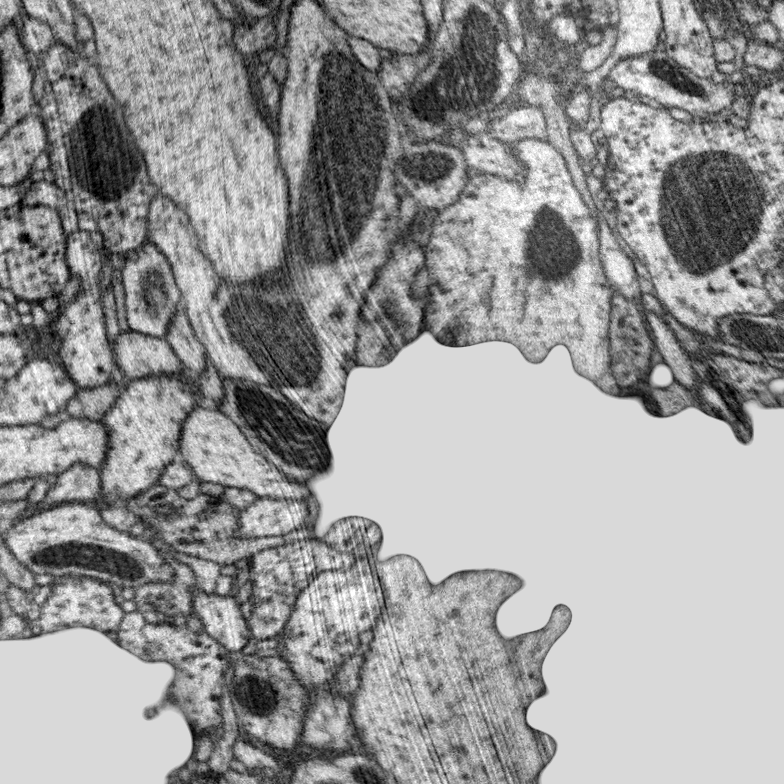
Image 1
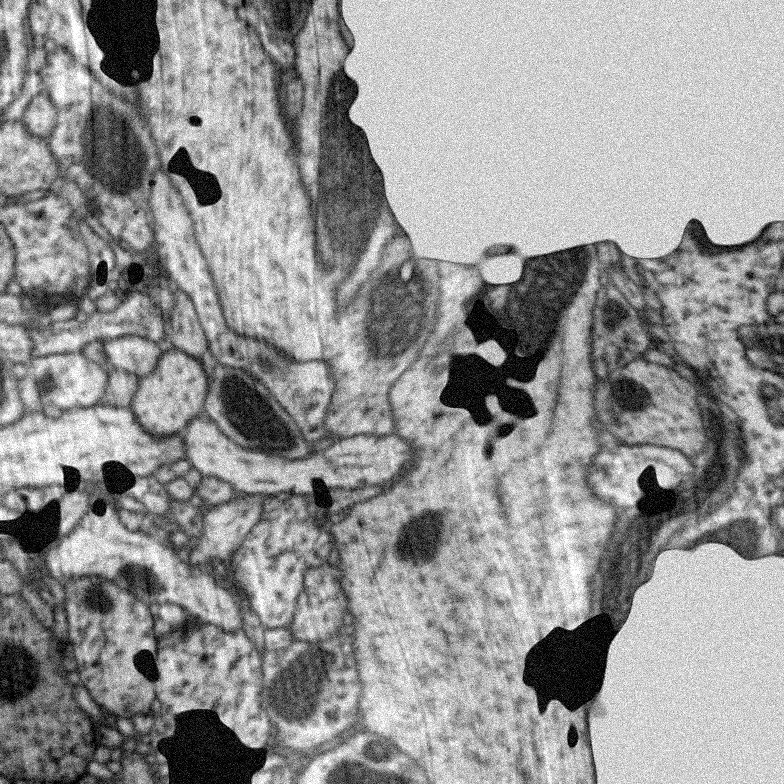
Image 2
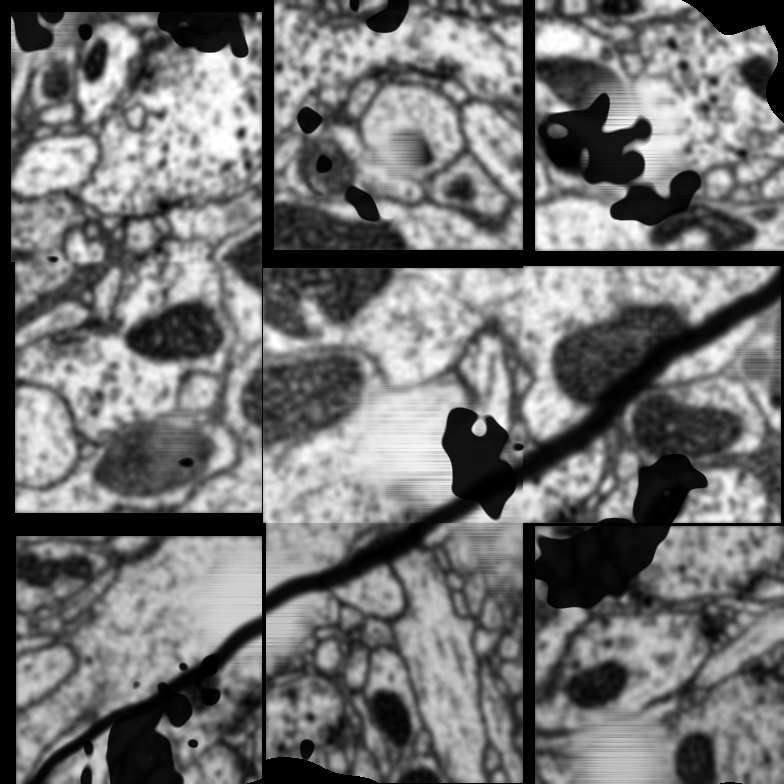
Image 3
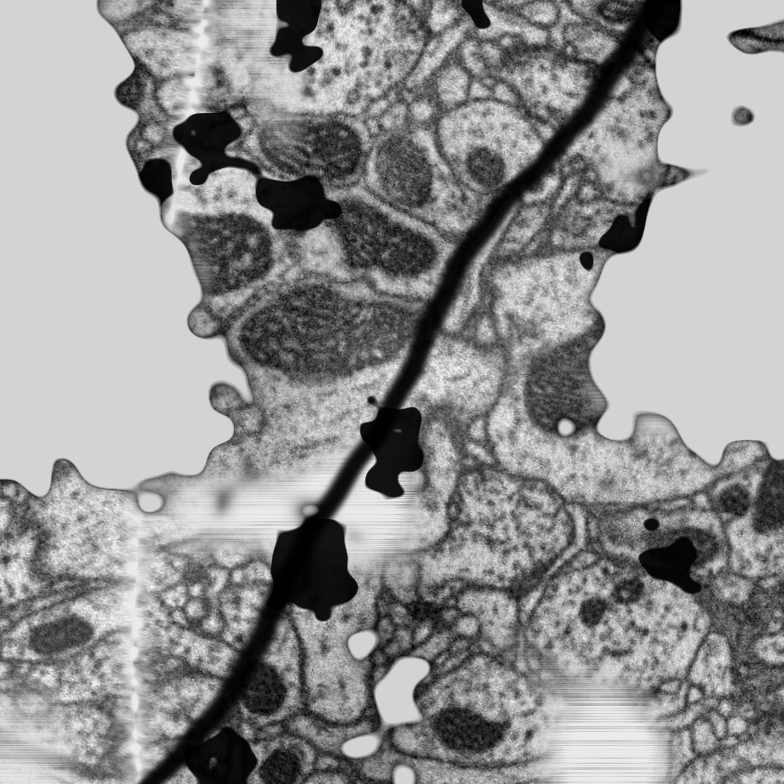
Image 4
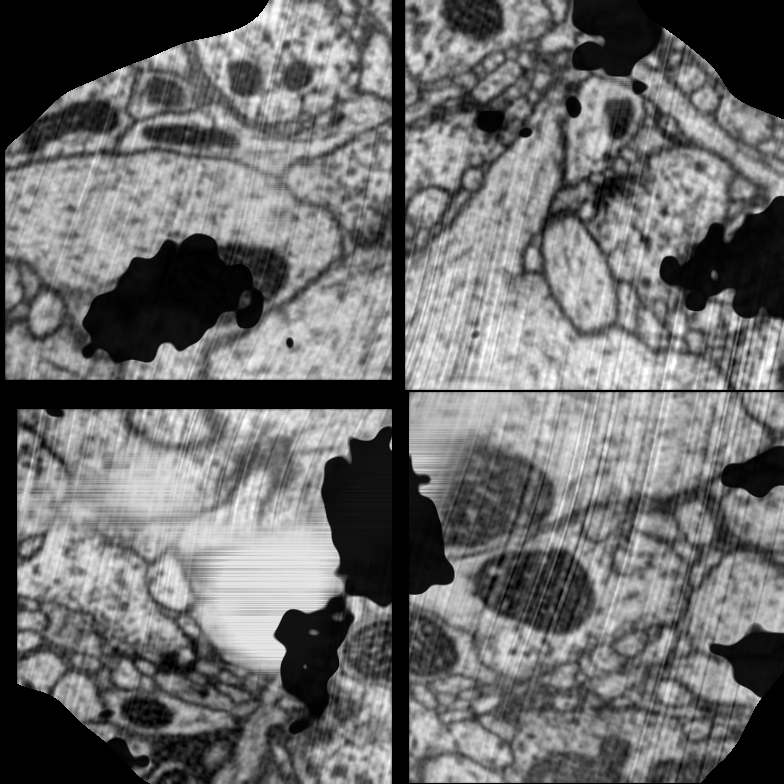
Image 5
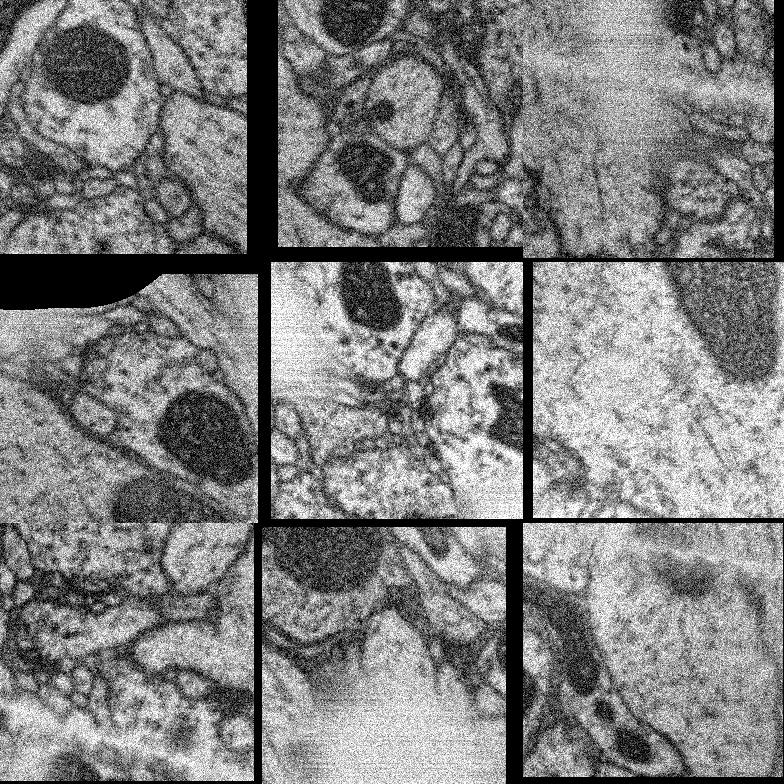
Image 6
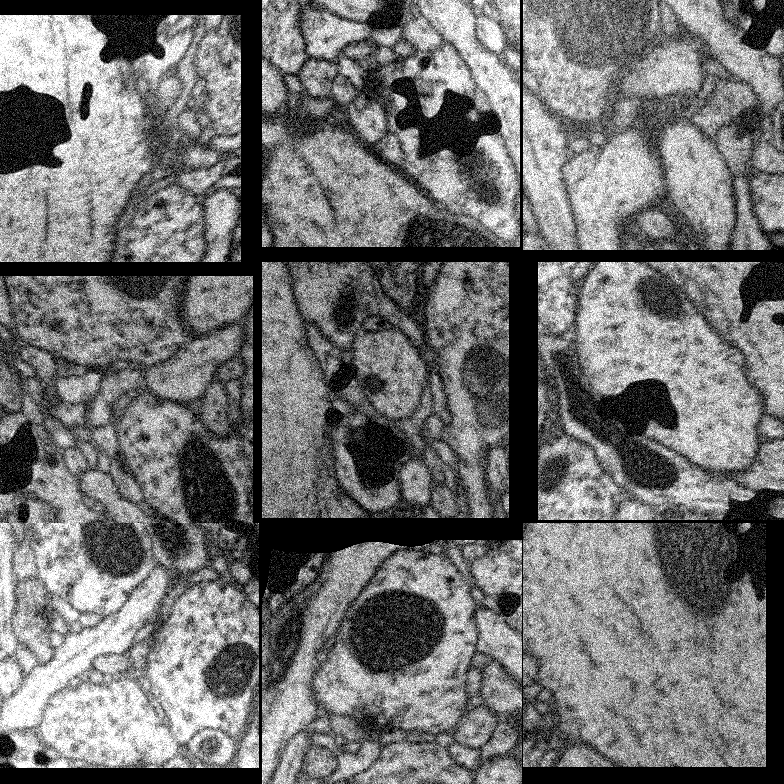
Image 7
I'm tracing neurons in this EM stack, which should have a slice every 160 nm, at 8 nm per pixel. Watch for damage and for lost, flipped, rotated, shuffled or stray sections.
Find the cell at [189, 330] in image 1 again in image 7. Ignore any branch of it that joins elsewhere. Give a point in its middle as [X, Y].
[476, 728]

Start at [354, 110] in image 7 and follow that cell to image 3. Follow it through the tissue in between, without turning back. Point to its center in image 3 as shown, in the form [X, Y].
[196, 390]

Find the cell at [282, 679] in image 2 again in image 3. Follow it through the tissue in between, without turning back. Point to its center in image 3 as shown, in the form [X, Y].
[691, 424]

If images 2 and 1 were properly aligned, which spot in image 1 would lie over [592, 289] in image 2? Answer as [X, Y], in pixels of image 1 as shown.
[593, 287]

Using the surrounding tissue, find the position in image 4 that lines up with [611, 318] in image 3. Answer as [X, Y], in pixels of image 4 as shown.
[583, 344]

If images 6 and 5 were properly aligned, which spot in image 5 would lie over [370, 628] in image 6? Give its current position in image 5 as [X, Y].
[486, 769]

